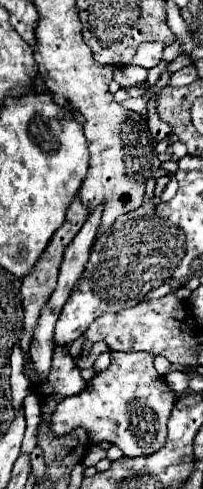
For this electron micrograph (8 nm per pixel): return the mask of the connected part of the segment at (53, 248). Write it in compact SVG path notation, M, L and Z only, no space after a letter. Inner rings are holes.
M75 196L73 202L71 202L69 208L67 208L65 222L55 230L53 238L51 238L49 244L47 244L47 250L41 254L41 258L37 260L37 264L33 266L33 270L23 278L23 286L21 286L23 310L25 310L25 320L23 320L23 322L25 322L25 330L27 330L27 332L33 332L33 330L35 330L35 322L37 322L37 318L39 318L39 310L41 310L41 306L49 300L49 296L51 296L53 290L55 290L55 282L57 282L57 276L59 276L59 266L61 266L63 252L65 252L65 248L69 246L69 242L77 236L77 232L81 230L81 226L85 224L87 216L89 216L87 206L79 200L79 196Z

